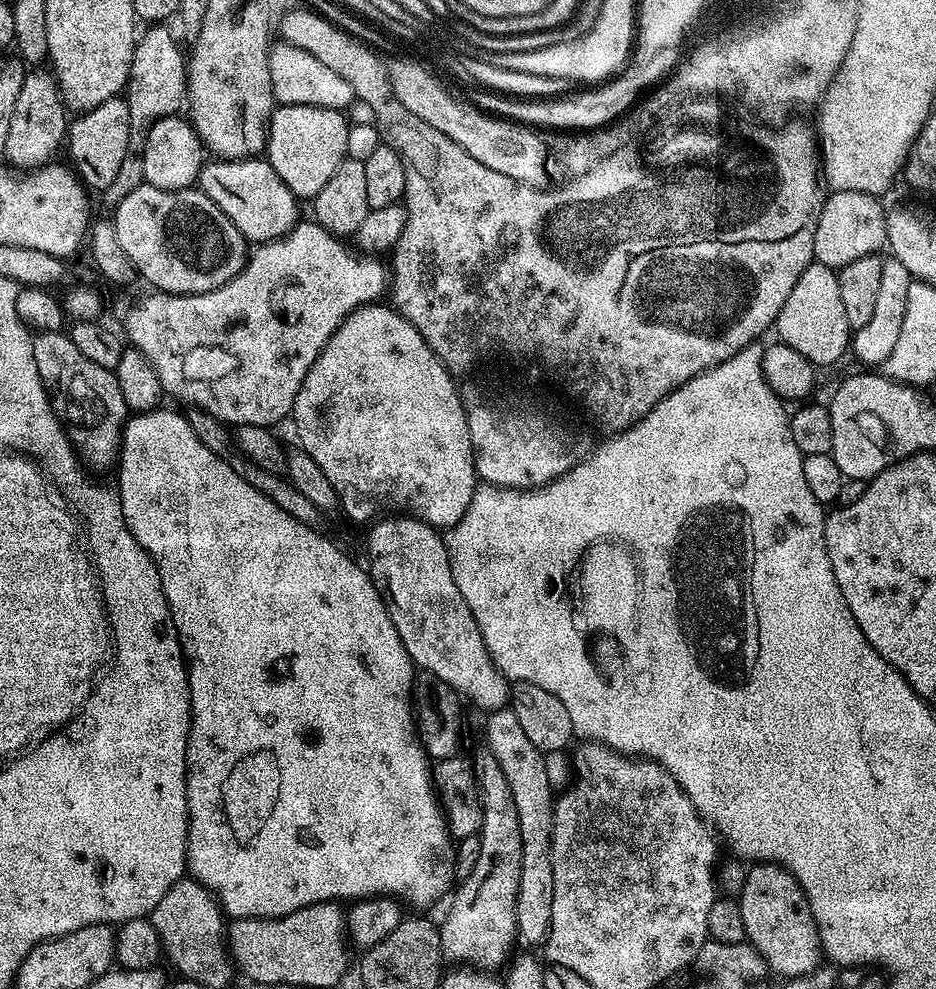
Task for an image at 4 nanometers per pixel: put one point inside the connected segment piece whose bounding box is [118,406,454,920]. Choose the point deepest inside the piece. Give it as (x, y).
(306, 784)

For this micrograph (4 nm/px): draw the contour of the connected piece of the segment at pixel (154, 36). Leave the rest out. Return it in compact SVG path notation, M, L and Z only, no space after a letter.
M162 24L151 25L137 41L124 99L130 110L130 142L127 150L145 154L146 137L154 122L179 113L187 99L187 61L173 34Z

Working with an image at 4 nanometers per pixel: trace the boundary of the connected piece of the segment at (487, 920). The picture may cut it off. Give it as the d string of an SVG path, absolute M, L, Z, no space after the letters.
M481 746L471 754L470 761L482 810L480 849L468 877L461 884L459 881L451 893L452 909L444 924L439 925L440 945L449 961L496 970L509 959L512 939L515 941L518 936L516 899L522 878L522 826L518 826L518 806L514 806L510 782L506 782L506 774L502 774L502 766L498 766L498 758L494 758L491 748Z

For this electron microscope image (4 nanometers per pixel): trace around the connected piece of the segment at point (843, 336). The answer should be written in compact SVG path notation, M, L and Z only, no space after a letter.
M813 262L806 270L802 270L802 278L798 278L794 290L790 290L790 298L786 298L786 303L778 314L774 332L780 335L777 336L779 343L790 346L790 350L798 350L802 358L817 366L838 363L843 358L844 352L846 356L850 348L850 329L846 322L846 310L842 307L842 294L838 291L837 269Z

